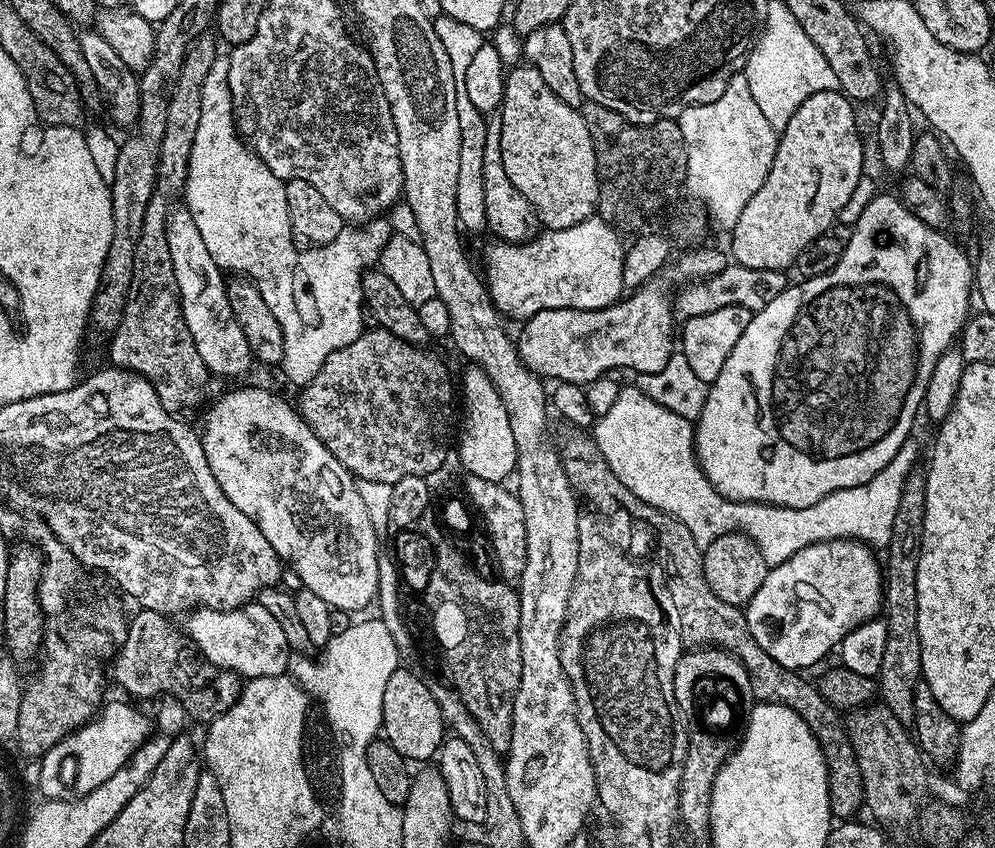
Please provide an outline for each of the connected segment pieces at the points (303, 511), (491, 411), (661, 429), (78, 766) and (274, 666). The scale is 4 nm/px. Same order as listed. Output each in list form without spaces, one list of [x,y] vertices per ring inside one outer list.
[[[236,388],[233,392],[226,393],[209,410],[208,417],[204,420],[204,432],[202,428],[198,436],[198,444],[206,462],[210,462],[210,474],[214,474],[218,486],[222,486],[222,494],[226,494],[226,498],[230,498],[230,502],[234,502],[234,506],[238,506],[238,510],[242,510],[242,514],[246,514],[246,518],[250,518],[258,526],[258,530],[262,530],[262,538],[266,538],[266,542],[270,542],[270,546],[276,551],[281,561],[286,562],[287,567],[289,564],[296,571],[297,578],[301,580],[299,583],[303,587],[316,588],[318,598],[322,598],[322,602],[326,602],[329,608],[340,608],[351,614],[358,613],[359,608],[364,608],[371,600],[373,603],[377,599],[380,591],[378,586],[378,558],[381,553],[376,549],[378,537],[370,522],[370,514],[364,496],[360,494],[356,496],[356,485],[358,484],[352,473],[345,470],[342,462],[320,441],[315,430],[311,428],[295,407],[292,409],[286,401],[279,400],[274,393],[267,392],[264,388]]]
[[[468,366],[468,369],[466,369],[464,372],[464,377],[462,377],[461,380],[458,380],[458,392],[459,395],[460,392],[462,395],[464,395],[464,421],[462,421],[461,424],[459,421],[458,424],[458,432],[460,428],[460,464],[465,468],[463,471],[469,476],[477,476],[483,480],[494,480],[497,482],[507,481],[507,476],[510,475],[511,477],[516,471],[516,448],[514,442],[514,433],[510,428],[510,418],[507,416],[506,406],[504,405],[502,398],[499,396],[498,390],[496,387],[494,387],[494,385],[492,385],[490,378],[483,371],[483,369],[477,366]]]
[[[639,386],[621,387],[618,402],[614,402],[614,406],[595,423],[594,439],[598,450],[602,450],[602,458],[606,458],[618,482],[622,482],[622,486],[634,493],[642,504],[654,506],[664,515],[672,516],[682,526],[686,526],[701,550],[708,548],[712,540],[724,533],[743,533],[756,544],[768,566],[786,562],[791,556],[798,554],[798,550],[811,544],[821,544],[823,540],[857,538],[872,546],[887,545],[892,538],[894,514],[898,514],[898,498],[902,494],[902,486],[917,463],[916,455],[920,452],[920,444],[916,438],[909,438],[898,450],[898,454],[894,454],[894,458],[890,458],[890,462],[882,466],[882,470],[878,470],[874,478],[870,478],[870,482],[831,492],[814,506],[774,508],[751,502],[733,502],[719,496],[711,482],[704,477],[695,456],[693,421],[682,418],[682,414],[674,414],[674,410],[666,410],[666,406],[658,406],[658,402],[651,400]]]
[[[116,700],[113,704],[105,703],[98,715],[89,720],[83,728],[67,736],[63,742],[54,745],[39,761],[40,786],[46,790],[55,784],[62,771],[68,772],[64,782],[65,793],[73,797],[85,796],[90,790],[97,788],[114,774],[135,754],[138,746],[150,736],[148,720],[132,704],[123,704]]]
[[[249,602],[230,612],[200,610],[195,616],[196,625],[190,636],[200,643],[210,663],[242,672],[246,678],[278,676],[289,671],[290,656],[285,651],[282,626],[260,602]]]

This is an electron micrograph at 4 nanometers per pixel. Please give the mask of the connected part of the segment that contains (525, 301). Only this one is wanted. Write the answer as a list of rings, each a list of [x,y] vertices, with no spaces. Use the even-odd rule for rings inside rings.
[[[599,216],[583,220],[578,226],[566,229],[545,229],[541,235],[523,242],[497,241],[486,256],[484,278],[488,293],[498,313],[527,318],[551,308],[607,308],[617,303],[623,293],[624,260],[623,240],[612,225]]]

